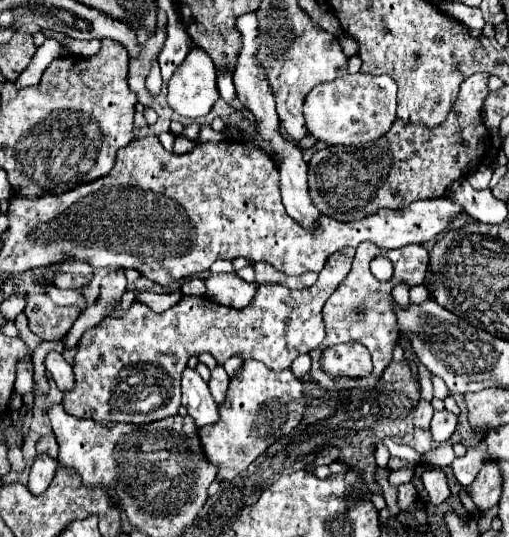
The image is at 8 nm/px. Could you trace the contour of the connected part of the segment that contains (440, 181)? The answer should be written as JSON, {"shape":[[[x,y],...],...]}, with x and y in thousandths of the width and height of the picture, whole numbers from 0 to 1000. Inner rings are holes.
{"shape":[[[955,136],[923,140],[900,169],[900,184],[892,188],[880,218],[853,240],[841,240],[829,229],[798,229],[790,222],[774,225],[774,236],[743,263],[727,263],[719,270],[652,270],[625,277],[605,304],[605,333],[609,333],[609,367],[629,397],[660,408],[660,412],[699,412],[723,400],[735,400],[743,389],[790,389],[817,371],[849,371],[872,367],[884,345],[900,333],[912,333],[916,322],[947,304],[955,285],[951,255],[959,240],[947,225],[947,192],[959,177],[959,143]]]}

